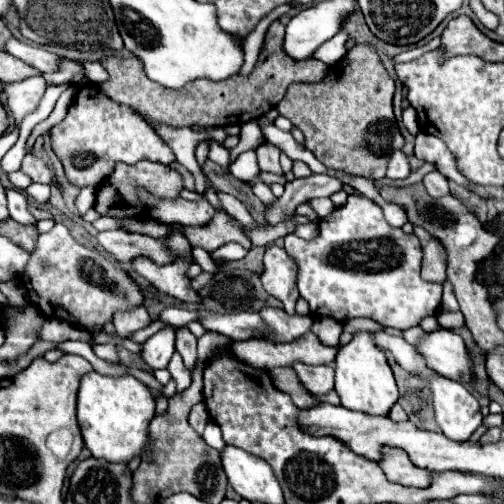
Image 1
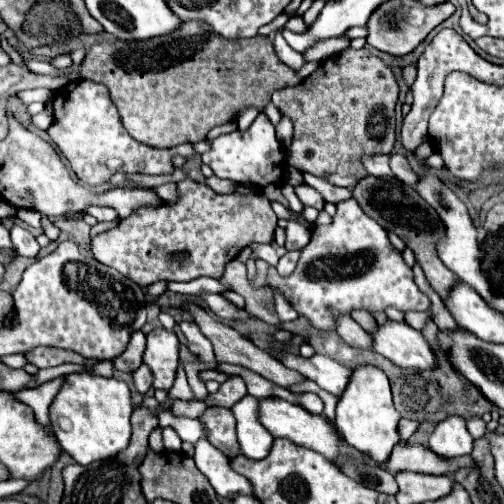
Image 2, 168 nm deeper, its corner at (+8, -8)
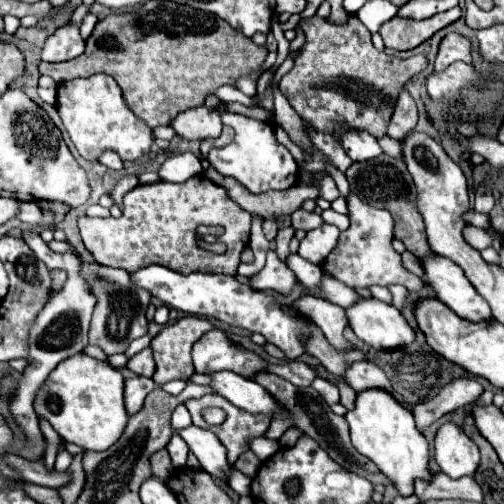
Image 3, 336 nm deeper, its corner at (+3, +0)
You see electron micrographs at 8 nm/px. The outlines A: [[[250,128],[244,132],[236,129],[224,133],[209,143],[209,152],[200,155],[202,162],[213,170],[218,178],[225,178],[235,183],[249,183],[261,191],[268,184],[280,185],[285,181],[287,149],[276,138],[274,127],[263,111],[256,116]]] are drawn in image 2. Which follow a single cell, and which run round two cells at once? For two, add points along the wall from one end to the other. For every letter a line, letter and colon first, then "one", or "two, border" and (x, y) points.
A: one

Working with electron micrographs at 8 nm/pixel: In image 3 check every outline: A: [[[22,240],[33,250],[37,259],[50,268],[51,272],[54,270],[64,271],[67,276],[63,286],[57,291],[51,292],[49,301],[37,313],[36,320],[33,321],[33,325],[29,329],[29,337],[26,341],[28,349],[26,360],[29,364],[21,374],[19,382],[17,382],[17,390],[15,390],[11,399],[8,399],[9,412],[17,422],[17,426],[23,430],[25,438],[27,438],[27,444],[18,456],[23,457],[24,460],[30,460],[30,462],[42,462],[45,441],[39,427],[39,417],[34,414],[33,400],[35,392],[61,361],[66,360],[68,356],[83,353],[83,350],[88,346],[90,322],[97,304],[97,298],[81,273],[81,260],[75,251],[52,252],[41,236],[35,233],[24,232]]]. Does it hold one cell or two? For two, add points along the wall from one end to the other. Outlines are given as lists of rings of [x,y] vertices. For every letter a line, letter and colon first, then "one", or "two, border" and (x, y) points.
A: one

